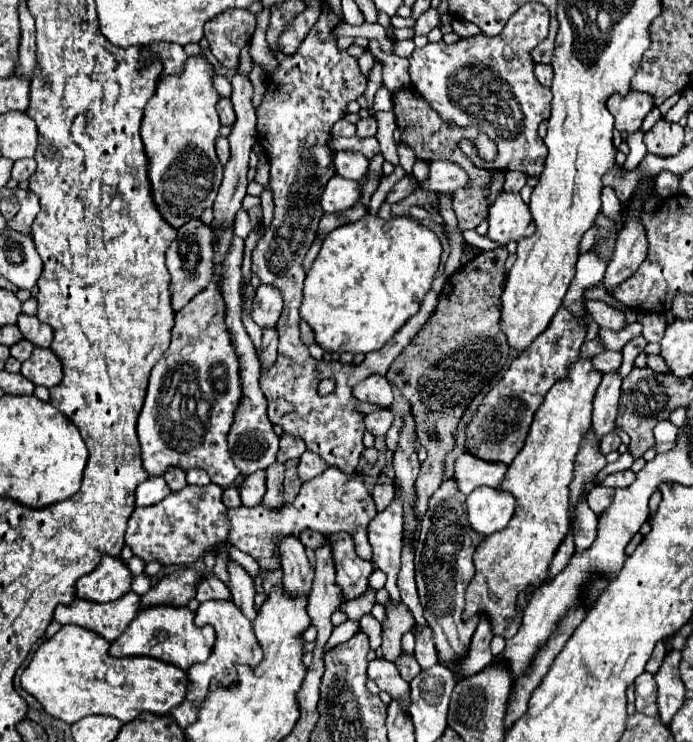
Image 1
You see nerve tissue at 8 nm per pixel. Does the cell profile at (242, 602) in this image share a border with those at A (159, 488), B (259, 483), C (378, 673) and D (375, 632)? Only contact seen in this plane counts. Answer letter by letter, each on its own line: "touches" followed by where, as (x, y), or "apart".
A: apart
B: apart
C: apart
D: apart

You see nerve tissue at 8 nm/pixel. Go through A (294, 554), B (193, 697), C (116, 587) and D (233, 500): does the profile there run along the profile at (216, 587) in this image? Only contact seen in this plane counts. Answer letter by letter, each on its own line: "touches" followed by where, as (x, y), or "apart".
A: apart
B: touches (215, 599)
C: apart
D: apart

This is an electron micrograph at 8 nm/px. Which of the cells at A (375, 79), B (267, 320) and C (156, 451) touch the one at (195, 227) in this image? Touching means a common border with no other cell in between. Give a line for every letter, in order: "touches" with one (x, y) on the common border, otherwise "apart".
A: apart
B: apart
C: touches (193, 297)

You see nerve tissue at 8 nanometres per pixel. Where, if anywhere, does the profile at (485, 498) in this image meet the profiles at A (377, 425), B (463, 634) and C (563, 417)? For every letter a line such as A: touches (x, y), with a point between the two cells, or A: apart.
A: apart
B: touches (469, 522)
C: touches (513, 513)

